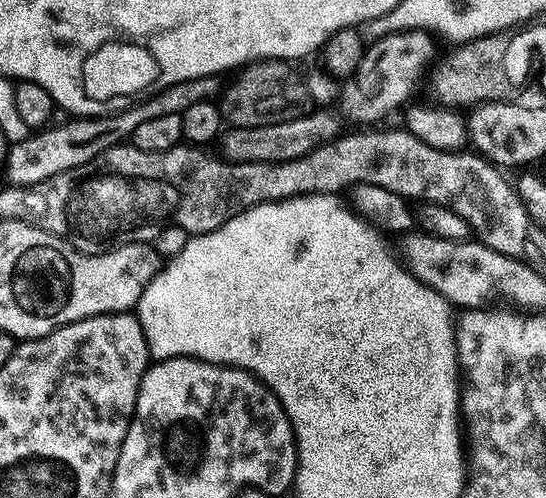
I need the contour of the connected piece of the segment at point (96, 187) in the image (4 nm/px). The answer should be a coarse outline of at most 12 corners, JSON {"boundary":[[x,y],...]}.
{"boundary":[[103,156],[52,177],[74,250],[154,243],[184,186]]}

